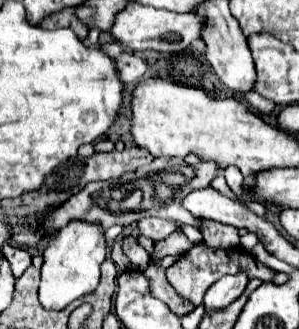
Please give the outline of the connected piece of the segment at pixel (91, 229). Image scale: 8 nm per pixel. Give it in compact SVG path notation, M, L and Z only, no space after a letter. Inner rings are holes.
M70 220L62 226L50 240L44 250L44 266L40 280L40 304L48 310L62 310L72 300L90 294L100 282L100 264L106 256L106 236L104 228L98 222L88 220Z

